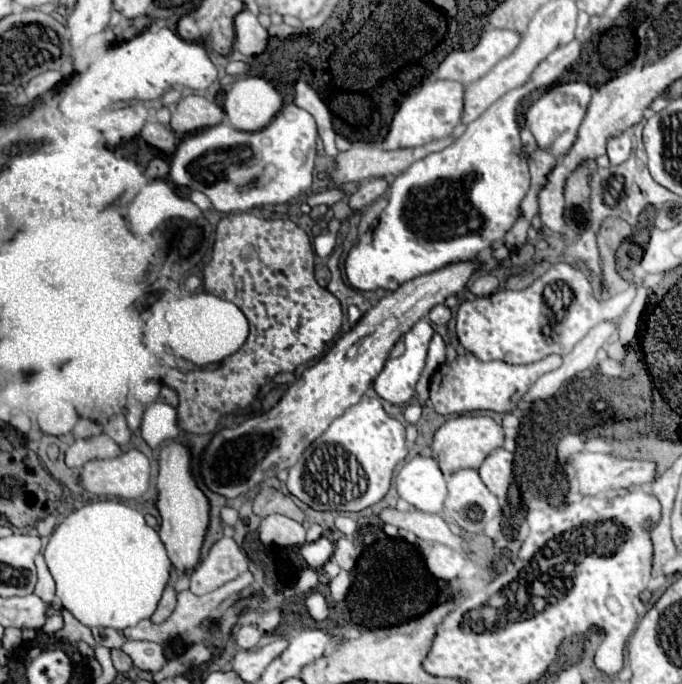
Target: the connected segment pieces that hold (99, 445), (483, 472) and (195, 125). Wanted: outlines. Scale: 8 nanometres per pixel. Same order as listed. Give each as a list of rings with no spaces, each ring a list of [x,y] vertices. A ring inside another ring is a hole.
[[[96,435],[88,439],[76,439],[64,457],[64,463],[72,469],[84,467],[92,459],[112,459],[118,457],[122,449],[108,437],[108,435]]]
[[[496,449],[494,453],[488,455],[488,459],[482,463],[478,471],[484,485],[502,501],[506,499],[506,493],[512,481],[512,461],[514,461],[514,455],[510,451]]]
[[[188,95],[176,105],[170,125],[178,135],[184,137],[204,127],[218,125],[220,121],[224,121],[222,107],[218,107],[202,95]]]

